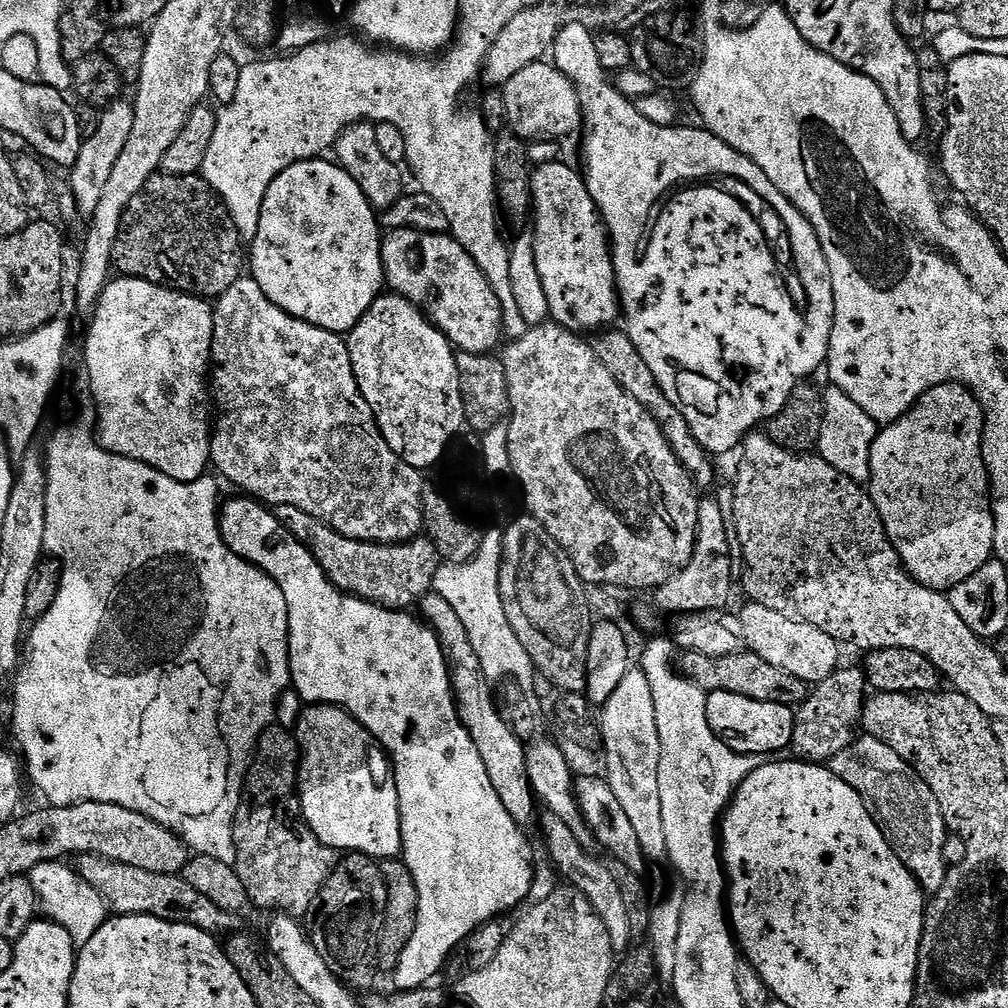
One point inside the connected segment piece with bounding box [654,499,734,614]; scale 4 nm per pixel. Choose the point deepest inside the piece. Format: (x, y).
(706, 582)

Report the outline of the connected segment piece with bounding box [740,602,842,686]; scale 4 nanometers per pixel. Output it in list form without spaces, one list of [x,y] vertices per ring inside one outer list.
[[[759,602],[745,603],[744,613],[740,616],[743,643],[753,652],[757,652],[770,666],[778,666],[786,670],[786,674],[794,674],[794,678],[802,678],[809,686],[821,684],[830,674],[841,667],[841,641],[830,634],[818,630],[812,624],[806,624],[799,618],[787,616],[784,612],[770,610]]]

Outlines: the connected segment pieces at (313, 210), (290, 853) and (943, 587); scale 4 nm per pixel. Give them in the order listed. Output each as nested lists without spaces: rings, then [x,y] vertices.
[[[317,158],[298,162],[282,170],[282,174],[265,189],[256,222],[258,234],[252,244],[250,276],[262,286],[266,298],[283,312],[322,330],[347,334],[386,288],[384,259],[379,253],[382,228],[356,177],[339,163],[329,160]]]
[[[253,823],[251,826],[249,826],[249,828],[240,829],[239,827],[237,829],[237,832],[235,833],[235,838],[236,858],[234,861],[234,867],[236,872],[240,876],[241,882],[244,883],[245,897],[247,897],[247,899],[251,901],[251,903],[253,900],[253,902],[256,903],[257,906],[260,908],[276,908],[272,910],[275,910],[277,913],[280,914],[287,914],[290,916],[295,916],[297,918],[303,917],[303,912],[306,911],[305,913],[307,913],[309,909],[311,909],[313,905],[315,905],[316,897],[320,894],[320,887],[322,887],[322,885],[327,882],[329,874],[332,872],[333,868],[335,868],[338,863],[337,853],[325,846],[322,841],[317,838],[315,831],[313,831],[313,829],[307,826],[305,826],[303,830],[297,832],[264,832],[263,827],[259,827],[255,823]]]
[[[953,382],[934,386],[902,418],[898,418],[893,424],[881,427],[876,433],[868,455],[868,471],[872,501],[884,523],[884,533],[896,548],[905,572],[919,584],[932,588],[935,592],[947,593],[954,586],[958,586],[958,582],[966,582],[970,574],[974,574],[983,564],[993,559],[996,550],[996,523],[992,517],[988,466],[984,462],[984,409],[981,408],[980,401],[963,384]]]

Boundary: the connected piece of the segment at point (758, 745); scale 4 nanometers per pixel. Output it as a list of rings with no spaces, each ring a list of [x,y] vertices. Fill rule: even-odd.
[[[709,692],[706,702],[706,718],[712,732],[730,750],[741,756],[767,757],[768,752],[780,752],[792,743],[796,729],[796,712],[789,705],[774,702],[758,702],[742,694]]]

